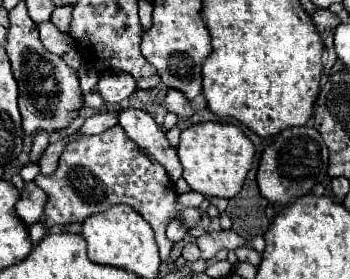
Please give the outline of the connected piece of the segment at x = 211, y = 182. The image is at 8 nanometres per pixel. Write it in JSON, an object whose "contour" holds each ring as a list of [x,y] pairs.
{"contour":[[[198,122],[182,130],[178,142],[178,158],[184,166],[182,178],[194,192],[202,196],[232,198],[242,190],[244,178],[252,168],[254,144],[234,124],[224,122]]]}

